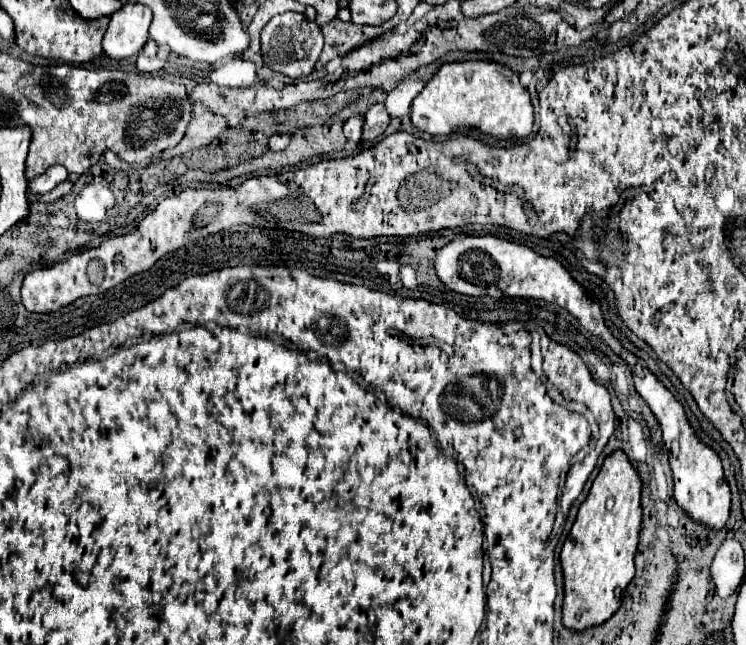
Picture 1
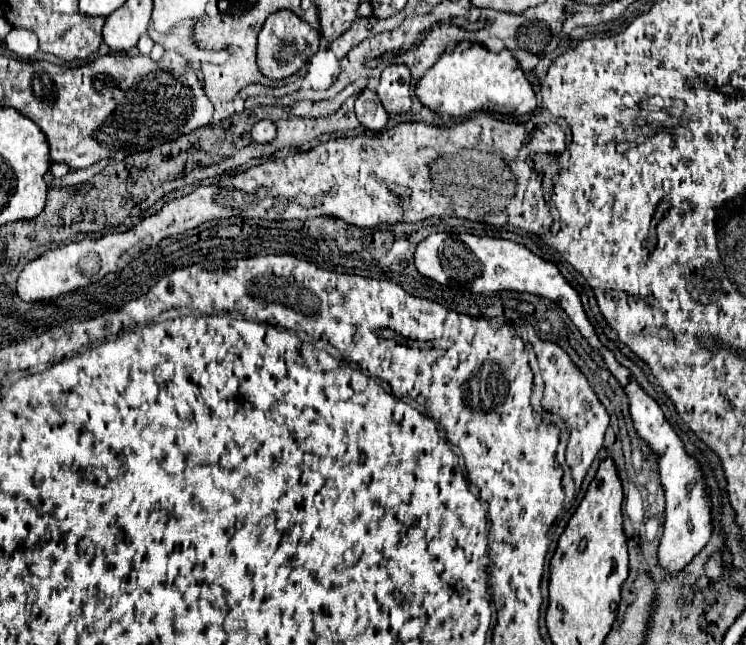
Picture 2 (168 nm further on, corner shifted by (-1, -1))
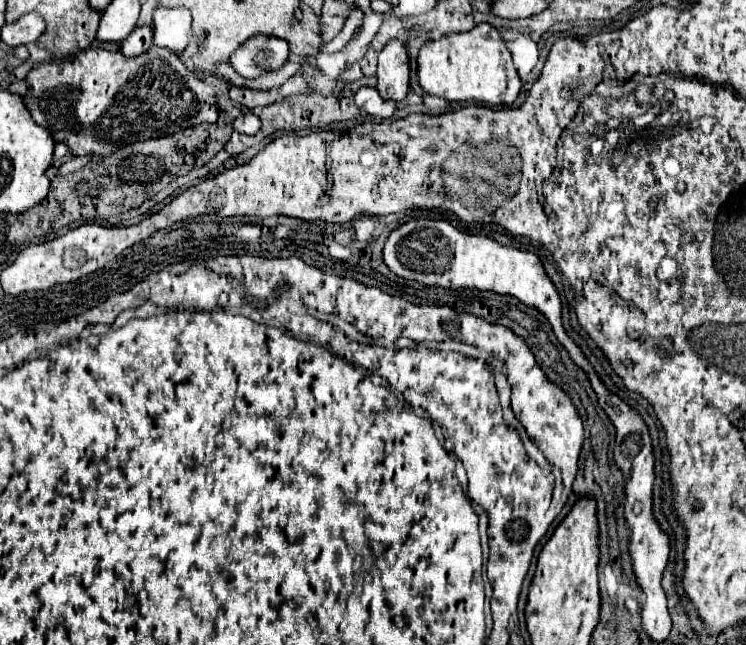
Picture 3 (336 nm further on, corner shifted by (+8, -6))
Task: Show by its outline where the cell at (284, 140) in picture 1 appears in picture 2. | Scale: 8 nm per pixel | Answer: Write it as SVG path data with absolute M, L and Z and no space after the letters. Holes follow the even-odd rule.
M257 121L251 129L251 137L257 143L269 143L275 139L275 135L277 135L277 129L275 129L273 121Z

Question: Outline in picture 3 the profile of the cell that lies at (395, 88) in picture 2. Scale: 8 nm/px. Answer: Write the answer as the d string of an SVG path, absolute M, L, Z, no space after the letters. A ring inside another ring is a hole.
M388 42L388 46L378 56L378 86L382 98L404 100L410 86L408 54L402 42Z

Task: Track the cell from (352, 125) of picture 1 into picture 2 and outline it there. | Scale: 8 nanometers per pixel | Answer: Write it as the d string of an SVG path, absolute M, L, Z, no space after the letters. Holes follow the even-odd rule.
M365 89L359 93L355 101L355 113L357 113L359 123L369 131L381 131L389 121L389 113L385 113L373 89Z

